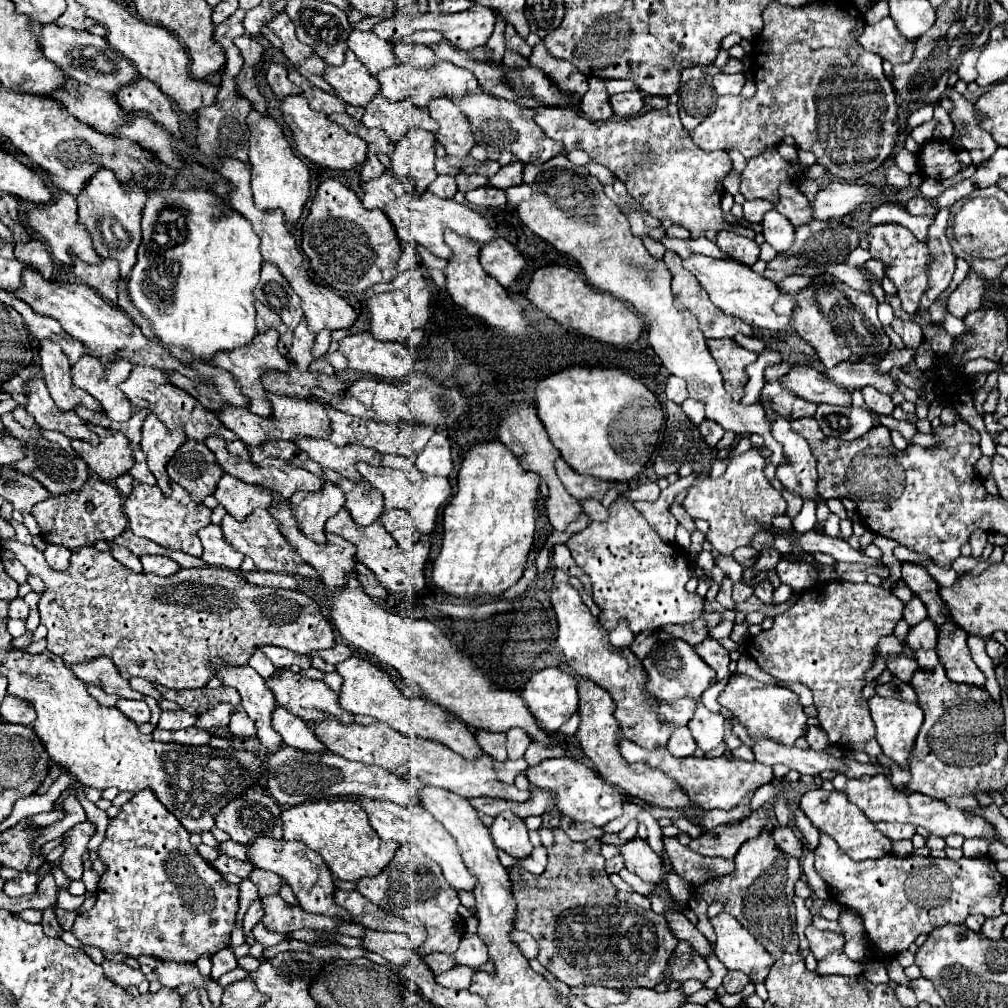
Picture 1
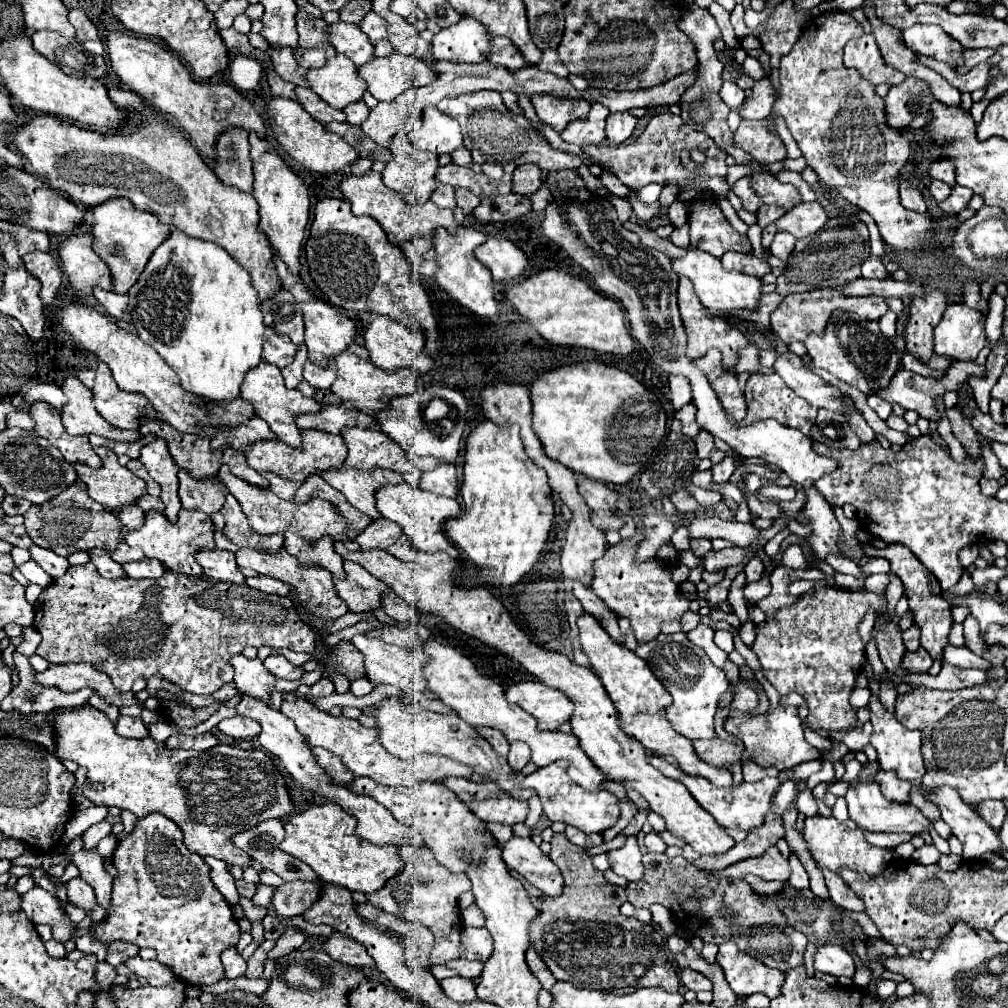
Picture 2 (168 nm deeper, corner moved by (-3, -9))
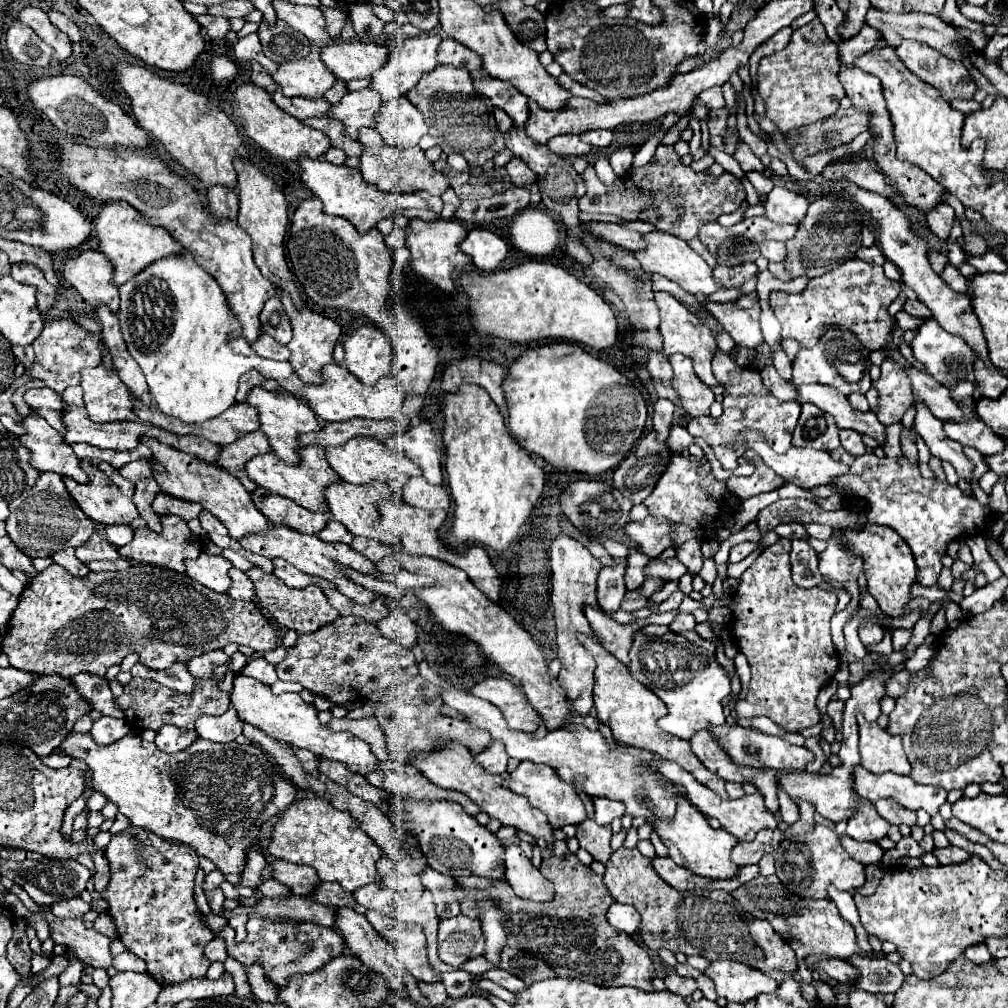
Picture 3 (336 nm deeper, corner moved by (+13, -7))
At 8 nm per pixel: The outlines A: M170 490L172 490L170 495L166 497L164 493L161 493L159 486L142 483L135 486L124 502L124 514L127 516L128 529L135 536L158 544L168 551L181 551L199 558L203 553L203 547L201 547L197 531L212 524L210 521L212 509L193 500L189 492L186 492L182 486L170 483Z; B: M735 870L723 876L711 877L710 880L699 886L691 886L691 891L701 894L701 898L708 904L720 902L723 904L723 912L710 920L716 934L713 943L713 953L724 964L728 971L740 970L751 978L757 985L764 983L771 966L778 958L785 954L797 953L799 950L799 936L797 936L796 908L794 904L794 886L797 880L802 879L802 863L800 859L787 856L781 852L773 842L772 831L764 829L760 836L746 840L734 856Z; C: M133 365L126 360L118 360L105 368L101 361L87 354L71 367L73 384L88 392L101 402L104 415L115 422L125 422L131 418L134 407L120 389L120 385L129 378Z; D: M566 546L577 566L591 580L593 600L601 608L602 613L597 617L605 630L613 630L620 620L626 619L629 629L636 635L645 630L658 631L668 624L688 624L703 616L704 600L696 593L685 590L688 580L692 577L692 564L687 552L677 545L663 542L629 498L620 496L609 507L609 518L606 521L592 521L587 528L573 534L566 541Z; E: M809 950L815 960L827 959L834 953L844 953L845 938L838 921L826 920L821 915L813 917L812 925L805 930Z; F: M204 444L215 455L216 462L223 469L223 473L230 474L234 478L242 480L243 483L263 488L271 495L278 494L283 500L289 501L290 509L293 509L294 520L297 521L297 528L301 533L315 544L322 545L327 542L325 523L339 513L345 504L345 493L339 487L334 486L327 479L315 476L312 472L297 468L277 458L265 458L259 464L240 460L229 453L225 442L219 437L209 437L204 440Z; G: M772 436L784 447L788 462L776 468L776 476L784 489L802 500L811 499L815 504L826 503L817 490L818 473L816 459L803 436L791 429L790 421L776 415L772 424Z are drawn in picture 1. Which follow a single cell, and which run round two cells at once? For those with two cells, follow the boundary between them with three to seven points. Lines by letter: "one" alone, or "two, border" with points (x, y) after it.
A: one
B: two, border (724, 911), (732, 915), (775, 961)
C: one
D: one
E: two, border (811, 925), (821, 930), (832, 930), (841, 933)
F: two, border (325, 479), (324, 485), (319, 491), (298, 490), (290, 497), (289, 501)
G: one

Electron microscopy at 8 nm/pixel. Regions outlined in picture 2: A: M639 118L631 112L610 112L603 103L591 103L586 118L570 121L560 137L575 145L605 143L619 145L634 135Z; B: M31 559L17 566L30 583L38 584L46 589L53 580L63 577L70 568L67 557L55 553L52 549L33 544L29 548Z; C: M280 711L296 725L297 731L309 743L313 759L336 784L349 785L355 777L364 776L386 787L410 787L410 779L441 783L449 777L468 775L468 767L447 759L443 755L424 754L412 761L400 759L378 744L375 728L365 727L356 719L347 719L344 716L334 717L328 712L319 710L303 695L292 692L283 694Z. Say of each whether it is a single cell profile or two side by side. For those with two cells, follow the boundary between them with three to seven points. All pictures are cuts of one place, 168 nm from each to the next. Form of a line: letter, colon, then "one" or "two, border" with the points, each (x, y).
A: two, border (610, 112), (605, 119), (604, 128), (607, 142)
B: two, border (31, 557), (42, 569), (52, 580)
C: two, border (309, 746), (319, 746), (333, 752), (355, 776)

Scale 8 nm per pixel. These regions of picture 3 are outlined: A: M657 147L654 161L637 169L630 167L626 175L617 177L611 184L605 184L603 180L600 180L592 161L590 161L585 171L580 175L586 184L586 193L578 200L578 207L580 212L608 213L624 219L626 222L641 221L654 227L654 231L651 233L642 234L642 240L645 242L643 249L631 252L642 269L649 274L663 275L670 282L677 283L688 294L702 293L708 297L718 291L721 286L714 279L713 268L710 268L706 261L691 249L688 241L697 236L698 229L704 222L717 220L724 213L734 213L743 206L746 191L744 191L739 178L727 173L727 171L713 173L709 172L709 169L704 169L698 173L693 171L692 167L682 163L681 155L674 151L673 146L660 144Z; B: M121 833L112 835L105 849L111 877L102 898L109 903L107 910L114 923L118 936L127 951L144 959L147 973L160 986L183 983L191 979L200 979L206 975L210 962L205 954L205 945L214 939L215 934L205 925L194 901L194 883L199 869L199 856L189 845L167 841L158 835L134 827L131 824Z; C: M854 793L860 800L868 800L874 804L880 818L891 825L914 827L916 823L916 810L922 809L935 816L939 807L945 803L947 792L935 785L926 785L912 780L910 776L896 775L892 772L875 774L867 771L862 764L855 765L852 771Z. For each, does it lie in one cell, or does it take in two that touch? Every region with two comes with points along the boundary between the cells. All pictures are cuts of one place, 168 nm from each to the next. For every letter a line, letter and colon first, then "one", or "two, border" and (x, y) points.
A: two, border (654, 230), (667, 231), (687, 242)
B: one
C: two, border (873, 803), (880, 798), (891, 798), (901, 806), (915, 812)

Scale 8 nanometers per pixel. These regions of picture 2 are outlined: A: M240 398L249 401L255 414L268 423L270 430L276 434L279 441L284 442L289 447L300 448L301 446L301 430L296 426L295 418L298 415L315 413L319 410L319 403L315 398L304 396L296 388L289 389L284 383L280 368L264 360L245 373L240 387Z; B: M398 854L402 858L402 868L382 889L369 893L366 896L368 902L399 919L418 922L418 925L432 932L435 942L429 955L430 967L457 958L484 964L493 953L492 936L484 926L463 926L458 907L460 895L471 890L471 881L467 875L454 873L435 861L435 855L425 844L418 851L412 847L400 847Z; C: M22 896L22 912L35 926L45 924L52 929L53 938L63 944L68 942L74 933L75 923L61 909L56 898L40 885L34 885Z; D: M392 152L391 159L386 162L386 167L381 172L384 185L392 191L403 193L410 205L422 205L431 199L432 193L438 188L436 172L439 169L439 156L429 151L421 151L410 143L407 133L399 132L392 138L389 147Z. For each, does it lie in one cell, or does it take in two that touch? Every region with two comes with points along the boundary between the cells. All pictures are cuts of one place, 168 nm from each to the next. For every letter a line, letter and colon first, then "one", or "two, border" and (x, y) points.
A: one
B: two, border (465, 927), (460, 933), (459, 957)
C: one
D: one

